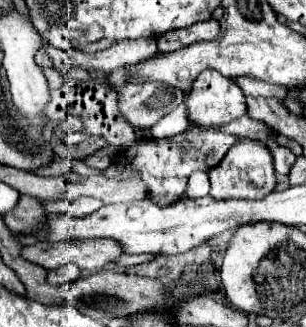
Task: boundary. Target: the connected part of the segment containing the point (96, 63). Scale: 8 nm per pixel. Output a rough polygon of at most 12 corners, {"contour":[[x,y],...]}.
{"contour":[[149,37],[115,41],[107,51],[71,53],[53,45],[55,67],[115,71],[157,55]]}

